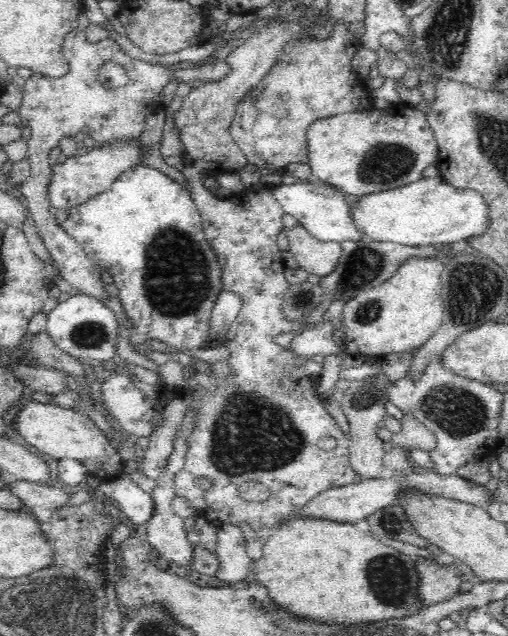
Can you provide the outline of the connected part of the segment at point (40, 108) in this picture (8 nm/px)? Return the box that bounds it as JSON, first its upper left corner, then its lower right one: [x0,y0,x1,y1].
[18,28,172,304]

